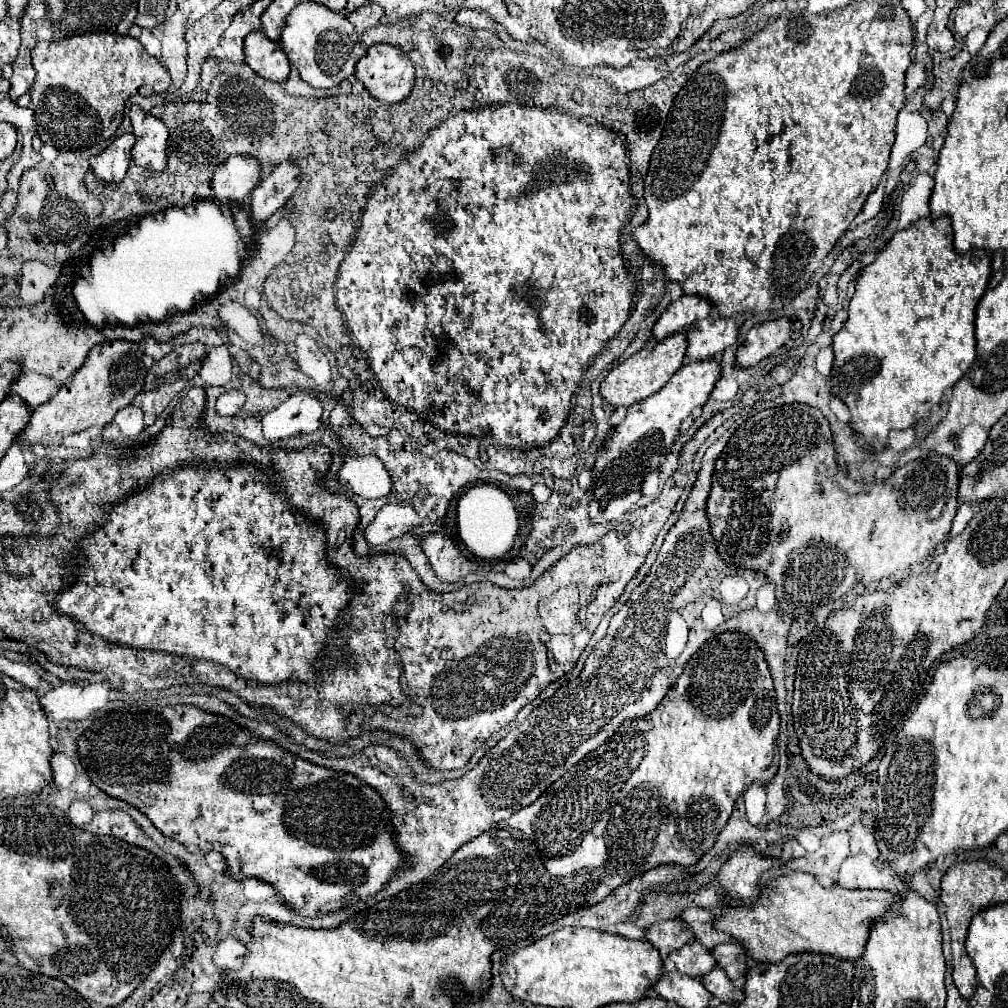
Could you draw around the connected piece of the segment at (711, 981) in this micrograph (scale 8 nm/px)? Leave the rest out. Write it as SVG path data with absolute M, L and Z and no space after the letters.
M716 967L716 971L712 971L710 975L706 975L702 979L704 987L708 987L708 991L712 991L712 995L724 1003L740 1003L744 999L744 991L736 989L732 985L732 981L728 979L726 971L722 967Z

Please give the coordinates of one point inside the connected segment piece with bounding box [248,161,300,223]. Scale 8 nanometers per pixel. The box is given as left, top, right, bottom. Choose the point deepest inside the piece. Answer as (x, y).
(271, 194)

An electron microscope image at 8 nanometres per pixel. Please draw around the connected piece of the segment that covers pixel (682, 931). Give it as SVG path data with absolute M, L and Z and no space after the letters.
M682 919L660 921L646 931L646 939L660 951L662 959L666 959L672 951L682 949L686 943L694 941L694 933Z

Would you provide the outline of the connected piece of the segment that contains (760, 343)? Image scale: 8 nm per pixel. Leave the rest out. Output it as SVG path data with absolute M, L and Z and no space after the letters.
M774 319L752 327L746 335L746 341L736 351L736 365L742 369L754 367L758 361L780 349L790 335L792 323L788 319Z

